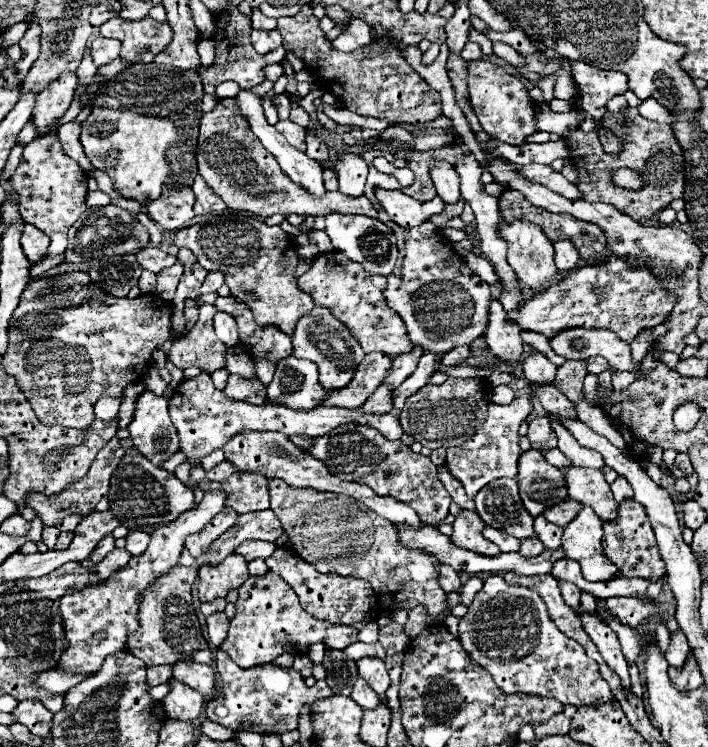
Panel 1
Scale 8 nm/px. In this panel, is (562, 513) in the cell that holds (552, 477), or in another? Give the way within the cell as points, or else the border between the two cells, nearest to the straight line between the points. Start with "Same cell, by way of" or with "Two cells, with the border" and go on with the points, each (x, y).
Two cells, with the border (543, 515), (549, 508), (552, 508), (557, 504), (562, 504), (565, 500), (569, 499)

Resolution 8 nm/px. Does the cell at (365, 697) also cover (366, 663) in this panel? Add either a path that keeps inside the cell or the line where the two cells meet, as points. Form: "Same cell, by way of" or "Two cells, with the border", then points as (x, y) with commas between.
Two cells, with the border (358, 677), (363, 678), (363, 680), (365, 680), (365, 682), (379, 695)

